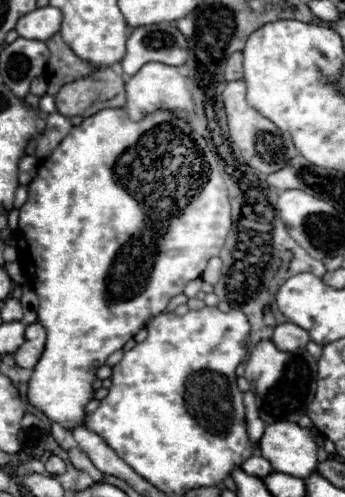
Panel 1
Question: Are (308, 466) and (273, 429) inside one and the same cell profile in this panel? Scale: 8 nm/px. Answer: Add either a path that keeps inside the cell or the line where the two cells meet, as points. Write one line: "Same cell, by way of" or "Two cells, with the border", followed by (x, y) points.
Same cell, by way of (289, 450)

